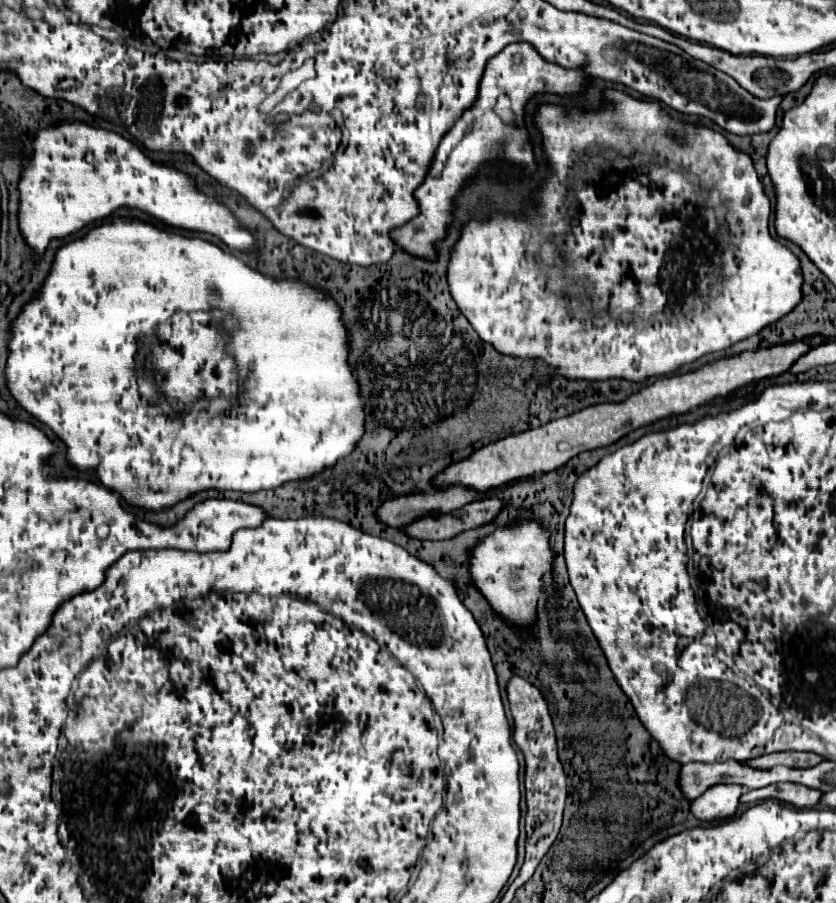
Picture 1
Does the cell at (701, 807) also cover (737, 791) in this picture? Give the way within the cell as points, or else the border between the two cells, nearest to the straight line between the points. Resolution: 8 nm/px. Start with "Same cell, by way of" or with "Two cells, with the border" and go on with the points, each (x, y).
Same cell, by way of (714, 797)

